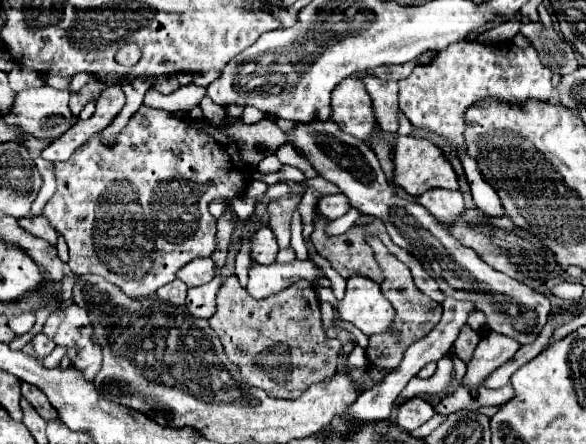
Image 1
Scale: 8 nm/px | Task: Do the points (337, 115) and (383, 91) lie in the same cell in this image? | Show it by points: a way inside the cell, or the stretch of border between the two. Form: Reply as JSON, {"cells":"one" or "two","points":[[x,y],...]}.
{"cells":"two","points":[[359,76],[362,84],[366,87],[366,92],[370,95],[378,128]]}

